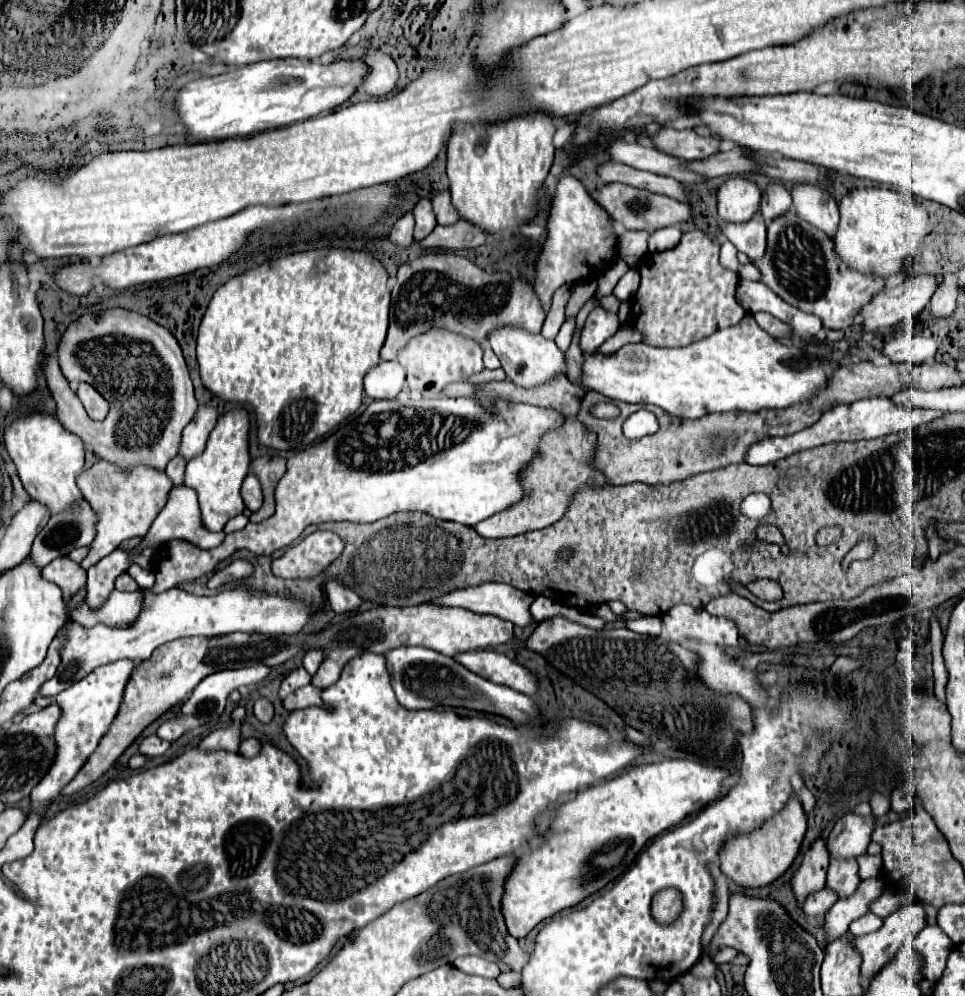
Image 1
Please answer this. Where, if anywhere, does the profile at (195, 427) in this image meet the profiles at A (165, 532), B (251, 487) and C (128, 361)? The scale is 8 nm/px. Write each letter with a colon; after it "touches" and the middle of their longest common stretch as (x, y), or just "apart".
A: apart
B: apart
C: touches (183, 429)

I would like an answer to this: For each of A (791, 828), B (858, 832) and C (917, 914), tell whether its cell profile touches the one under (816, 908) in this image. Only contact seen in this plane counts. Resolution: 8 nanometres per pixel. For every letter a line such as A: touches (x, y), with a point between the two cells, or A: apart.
A: apart
B: apart
C: apart

